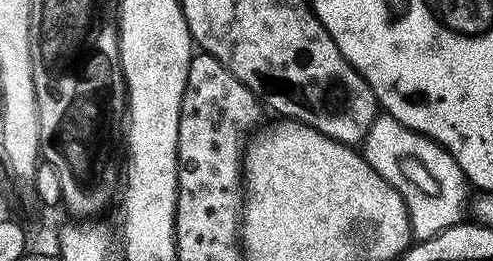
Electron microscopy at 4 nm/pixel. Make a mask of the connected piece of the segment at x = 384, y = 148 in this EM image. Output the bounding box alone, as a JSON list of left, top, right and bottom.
[363,113,467,242]

